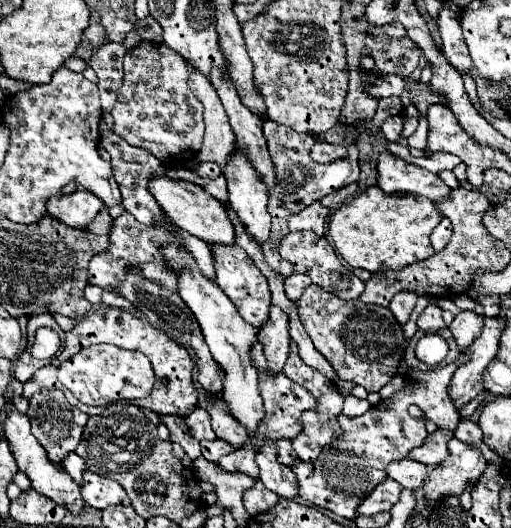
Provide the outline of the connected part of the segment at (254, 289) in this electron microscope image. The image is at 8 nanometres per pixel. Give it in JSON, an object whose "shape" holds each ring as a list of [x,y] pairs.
{"shape":[[[210,245],[212,257],[214,257],[214,271],[216,271],[216,283],[226,291],[226,295],[232,299],[232,303],[238,307],[240,315],[260,329],[266,323],[268,309],[270,309],[270,289],[266,285],[266,279],[256,269],[256,265],[250,261],[246,251],[238,245]]]}

